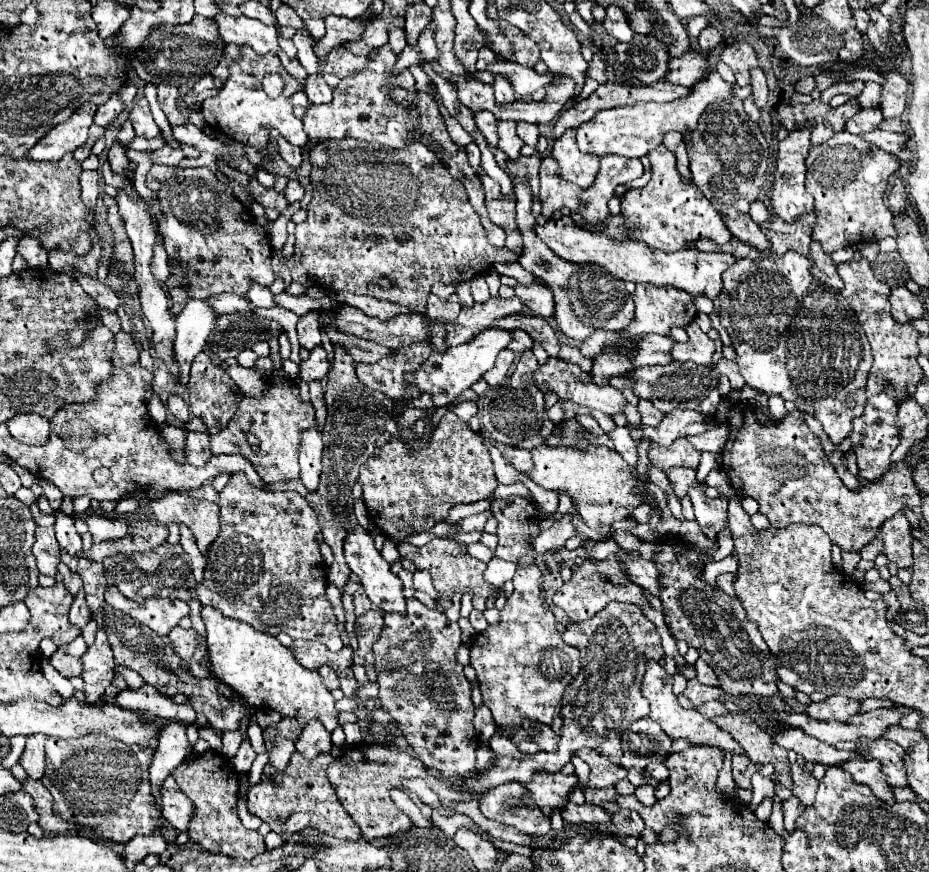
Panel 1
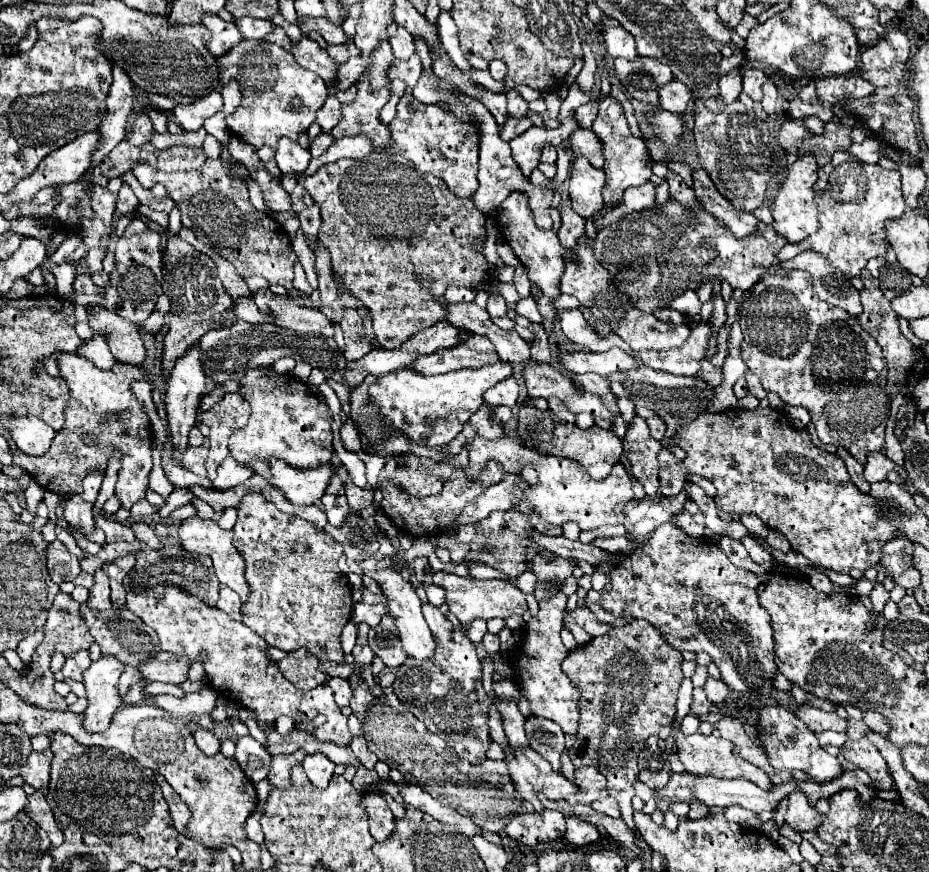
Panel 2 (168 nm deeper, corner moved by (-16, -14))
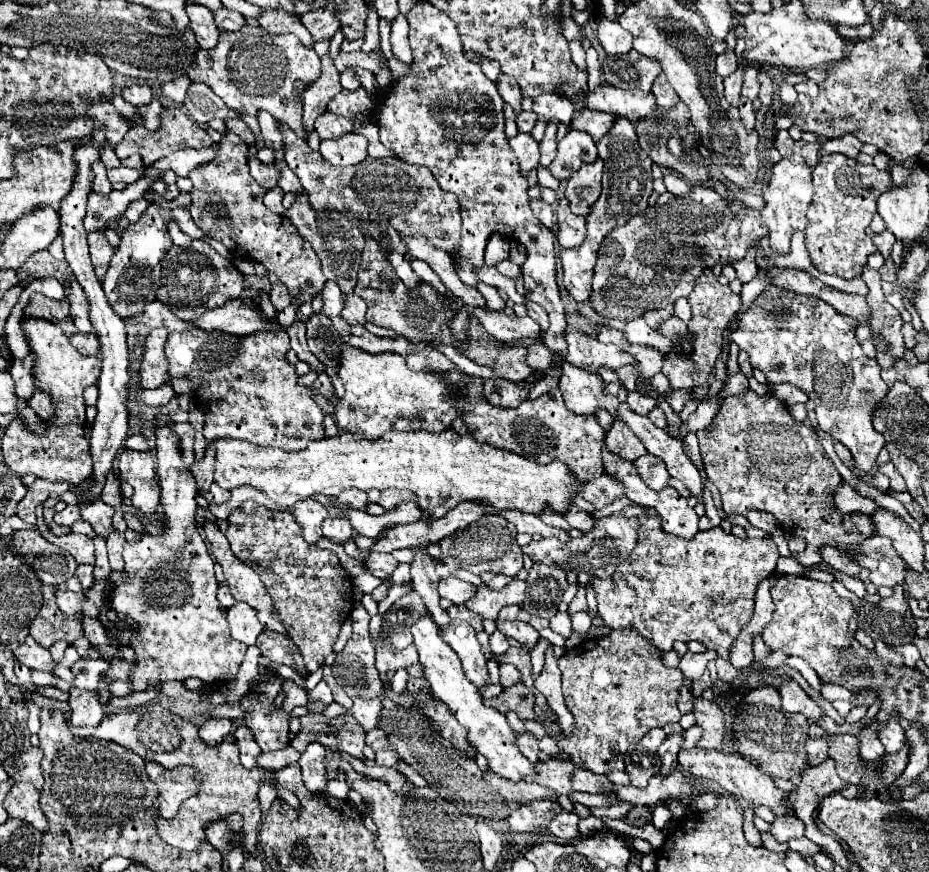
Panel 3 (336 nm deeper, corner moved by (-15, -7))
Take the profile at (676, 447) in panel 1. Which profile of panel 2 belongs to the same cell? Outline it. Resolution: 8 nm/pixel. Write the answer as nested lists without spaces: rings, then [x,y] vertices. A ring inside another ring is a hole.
[[[732,408],[726,412],[708,410],[692,422],[682,422],[680,428],[676,428],[676,438],[680,442],[678,446],[682,446],[688,456],[684,462],[676,462],[672,452],[660,450],[658,472],[662,496],[676,496],[686,482],[686,474],[700,474],[716,486],[718,492],[714,500],[718,510],[740,516],[758,516],[768,528],[782,532],[788,538],[792,550],[806,556],[812,564],[820,564],[840,574],[848,574],[850,568],[858,568],[864,572],[878,564],[882,544],[896,536],[894,524],[882,518],[882,506],[852,484],[840,456],[816,448],[808,432],[798,432],[784,414],[778,414],[772,408]]]

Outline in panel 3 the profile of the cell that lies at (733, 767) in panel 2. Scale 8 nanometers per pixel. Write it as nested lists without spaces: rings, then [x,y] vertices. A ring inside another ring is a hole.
[[[693,747],[693,749],[681,749],[679,751],[679,765],[685,773],[691,773],[693,777],[703,777],[709,781],[719,783],[725,791],[729,791],[731,795],[739,795],[747,801],[751,801],[753,805],[765,805],[769,807],[777,817],[785,815],[787,811],[793,811],[793,807],[783,805],[785,799],[785,791],[781,791],[779,787],[775,787],[773,779],[759,771],[759,765],[753,763],[751,759],[739,755],[739,753],[723,753],[723,751],[707,751],[701,747]]]

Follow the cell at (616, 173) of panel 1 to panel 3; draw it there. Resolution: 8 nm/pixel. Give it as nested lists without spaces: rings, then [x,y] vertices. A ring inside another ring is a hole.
[[[565,197],[559,199],[559,209],[557,209],[557,239],[563,247],[577,247],[585,239],[585,217],[573,215],[569,209],[569,201]]]

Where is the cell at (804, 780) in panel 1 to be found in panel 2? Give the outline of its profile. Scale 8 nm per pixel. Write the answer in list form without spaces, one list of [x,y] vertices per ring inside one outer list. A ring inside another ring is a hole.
[[[794,790],[788,798],[788,810],[786,810],[786,816],[784,816],[784,822],[796,830],[796,832],[810,832],[810,830],[816,830],[826,816],[820,816],[816,812],[814,806],[808,804],[806,796],[798,790]]]

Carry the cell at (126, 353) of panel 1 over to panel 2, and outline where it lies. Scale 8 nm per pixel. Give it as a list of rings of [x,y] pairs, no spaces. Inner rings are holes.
[[[94,306],[88,310],[88,324],[94,334],[102,334],[108,338],[108,348],[114,358],[122,364],[142,364],[146,358],[146,348],[140,338],[140,330],[136,324],[112,314],[106,308]]]

